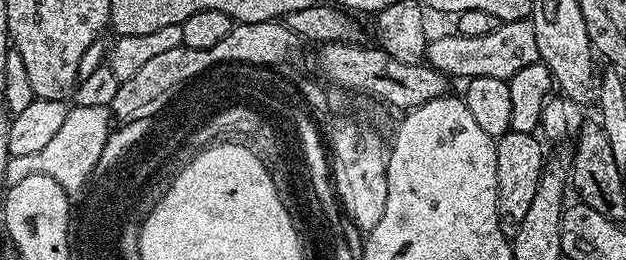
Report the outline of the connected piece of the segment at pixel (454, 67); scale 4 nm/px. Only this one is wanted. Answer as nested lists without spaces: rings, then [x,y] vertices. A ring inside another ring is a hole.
[[[525,19],[497,24],[496,29],[490,31],[490,35],[462,35],[449,31],[445,37],[435,38],[433,36],[428,42],[426,61],[439,73],[446,74],[449,79],[491,75],[493,79],[507,81],[508,78],[518,75],[518,71],[522,71],[522,67],[537,64],[540,61],[540,52],[532,22]]]

